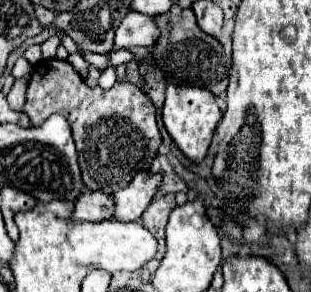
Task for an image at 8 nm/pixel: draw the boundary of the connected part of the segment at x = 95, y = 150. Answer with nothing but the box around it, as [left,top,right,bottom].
[23,58,161,194]

